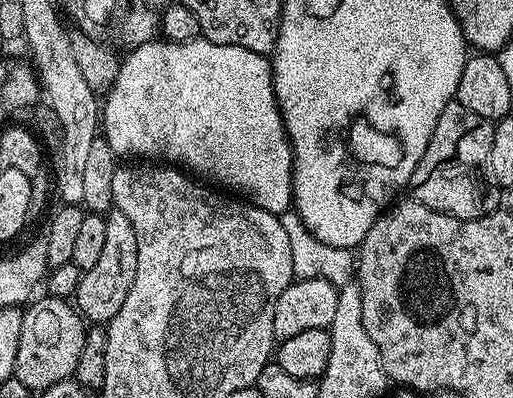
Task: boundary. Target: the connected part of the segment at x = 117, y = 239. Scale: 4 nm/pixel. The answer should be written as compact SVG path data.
M111 208L105 214L104 247L100 259L95 265L83 272L78 290L74 292L73 300L83 318L90 323L108 323L120 311L128 290L132 287L132 279L136 279L136 231L132 231L132 219L120 210Z

